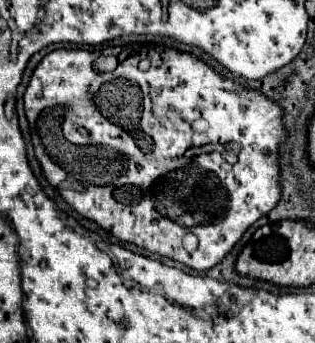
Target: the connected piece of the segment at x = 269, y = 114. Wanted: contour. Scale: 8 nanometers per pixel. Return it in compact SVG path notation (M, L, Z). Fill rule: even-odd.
M165 47L161 53L147 53L151 57L151 69L149 71L139 71L139 61L145 57L145 51L139 49L131 49L131 53L127 57L119 59L119 65L115 71L111 73L97 73L93 69L93 61L97 59L97 51L85 51L85 49L57 49L51 51L49 55L45 55L41 59L41 63L37 65L37 69L33 71L33 77L29 81L29 89L25 91L25 115L29 119L31 125L31 141L35 147L35 155L41 163L41 169L47 177L47 181L59 191L59 195L83 217L95 221L97 225L101 225L105 231L111 231L119 241L129 241L135 243L141 249L147 249L151 253L159 253L163 257L175 259L191 269L197 271L207 271L211 267L215 267L217 263L223 261L223 257L233 249L233 245L241 239L241 235L247 231L247 227L251 227L255 221L259 221L263 215L267 215L277 201L281 199L281 171L279 171L279 147L285 141L285 127L283 127L283 109L267 99L261 91L255 89L243 89L239 83L221 77L213 67L209 67L207 63L203 63L199 57L185 53L185 51L177 51L173 47ZM197 119L205 119L209 129L205 133L195 133L193 131L193 123ZM145 133L151 141L143 141ZM235 141L239 143L239 153L237 153L237 163L231 165L223 159L223 155L215 149L215 147L225 147L223 143ZM187 233L195 233L199 237L199 247L197 251L193 251L191 255L183 249L183 235Z

